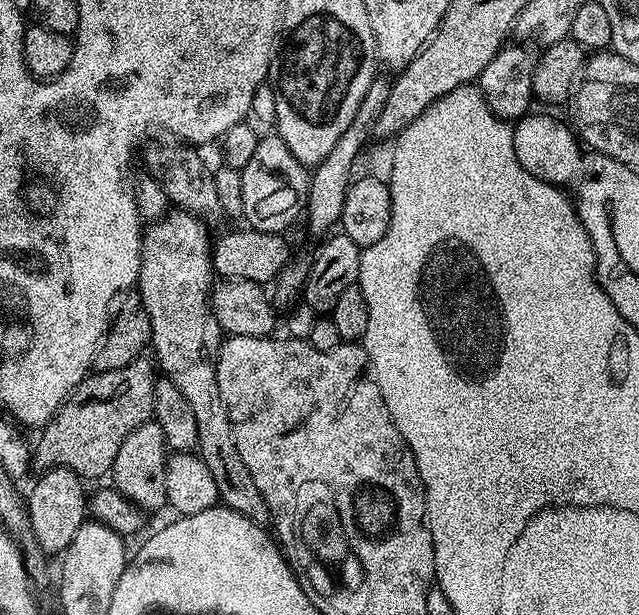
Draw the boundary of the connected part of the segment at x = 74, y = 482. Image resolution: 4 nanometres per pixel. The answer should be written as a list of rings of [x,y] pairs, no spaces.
[[[50,468],[39,473],[36,485],[26,492],[28,509],[28,527],[33,535],[35,545],[41,553],[56,552],[62,554],[74,542],[74,534],[78,534],[86,519],[88,496],[84,487],[85,481],[74,470],[69,468]]]

